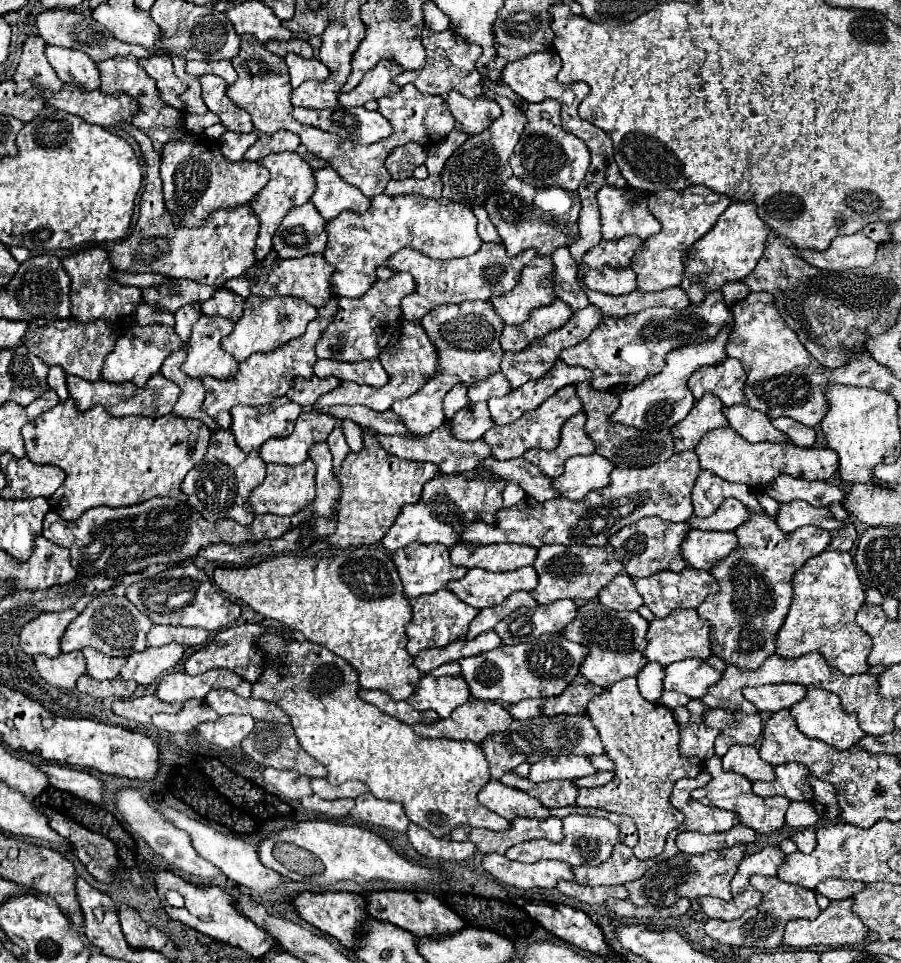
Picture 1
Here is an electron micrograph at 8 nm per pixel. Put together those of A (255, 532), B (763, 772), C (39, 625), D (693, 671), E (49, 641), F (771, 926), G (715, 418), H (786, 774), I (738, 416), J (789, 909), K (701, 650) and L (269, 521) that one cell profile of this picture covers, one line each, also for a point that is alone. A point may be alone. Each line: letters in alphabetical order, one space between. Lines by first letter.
A L
B
C E
D
F J
G
H
I
K

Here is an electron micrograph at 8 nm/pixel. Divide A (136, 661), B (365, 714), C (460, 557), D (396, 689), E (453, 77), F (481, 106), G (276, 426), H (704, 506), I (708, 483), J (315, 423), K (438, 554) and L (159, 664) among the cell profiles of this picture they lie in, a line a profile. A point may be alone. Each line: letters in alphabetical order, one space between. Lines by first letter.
A L
B
C
D
E
F
G
H I
J
K

